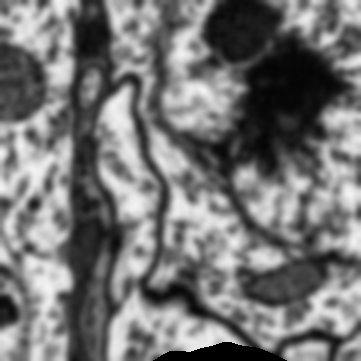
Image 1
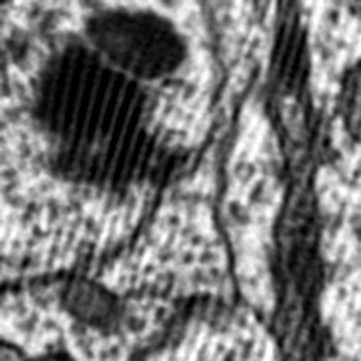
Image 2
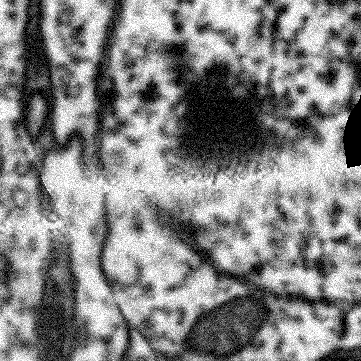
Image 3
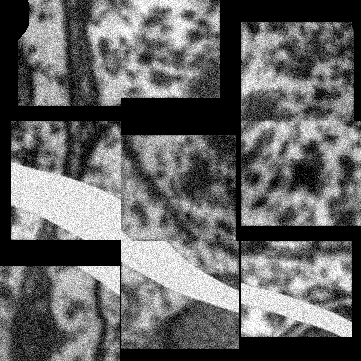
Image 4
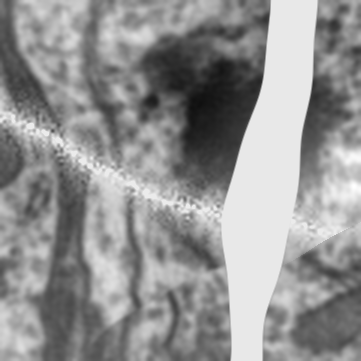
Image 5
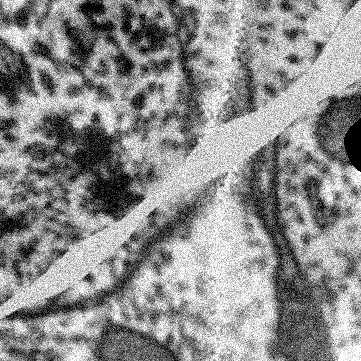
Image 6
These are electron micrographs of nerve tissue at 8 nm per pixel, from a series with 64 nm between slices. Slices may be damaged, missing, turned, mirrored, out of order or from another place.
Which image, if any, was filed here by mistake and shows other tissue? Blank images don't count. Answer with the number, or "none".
none

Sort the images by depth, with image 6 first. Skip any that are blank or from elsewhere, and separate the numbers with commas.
6, 4, 3, 5, 1, 2

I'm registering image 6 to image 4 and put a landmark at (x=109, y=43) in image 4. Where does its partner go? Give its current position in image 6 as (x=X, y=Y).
(x=205, y=65)

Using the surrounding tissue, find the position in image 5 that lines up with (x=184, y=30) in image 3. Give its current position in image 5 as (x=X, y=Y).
(x=172, y=37)

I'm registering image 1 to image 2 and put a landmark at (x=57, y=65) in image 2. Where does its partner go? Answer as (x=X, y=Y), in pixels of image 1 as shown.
(x=315, y=56)

